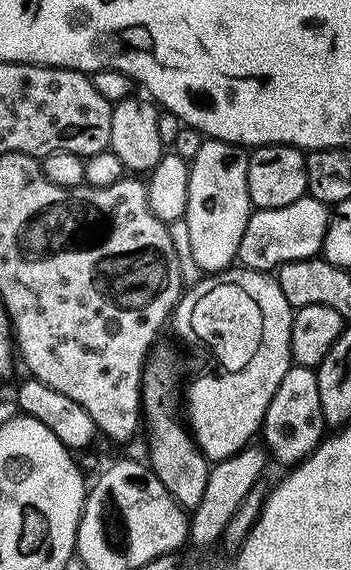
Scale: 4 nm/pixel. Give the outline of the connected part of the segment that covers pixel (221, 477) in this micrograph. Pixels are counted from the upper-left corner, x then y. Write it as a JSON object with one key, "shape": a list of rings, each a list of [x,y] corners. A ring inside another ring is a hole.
{"shape":[[[250,443],[235,455],[216,462],[210,468],[203,499],[191,510],[191,516],[188,518],[190,538],[201,537],[205,545],[214,546],[220,542],[224,528],[227,527],[227,523],[230,523],[232,515],[235,514],[239,503],[242,503],[247,491],[262,480],[261,472],[265,469],[265,459],[267,460],[266,450],[260,444]]]}

